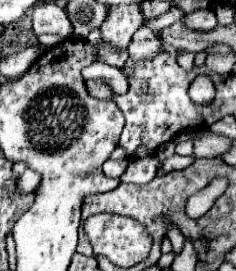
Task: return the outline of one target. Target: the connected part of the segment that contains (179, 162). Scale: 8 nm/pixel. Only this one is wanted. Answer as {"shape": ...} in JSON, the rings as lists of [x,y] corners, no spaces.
{"shape":[[[174,154],[174,156],[166,158],[164,162],[160,162],[156,176],[168,174],[168,172],[172,172],[172,170],[180,170],[180,168],[184,168],[184,166],[190,166],[192,162],[194,162],[194,156],[188,156],[188,158],[186,158],[186,156],[178,156],[178,154]]]}

